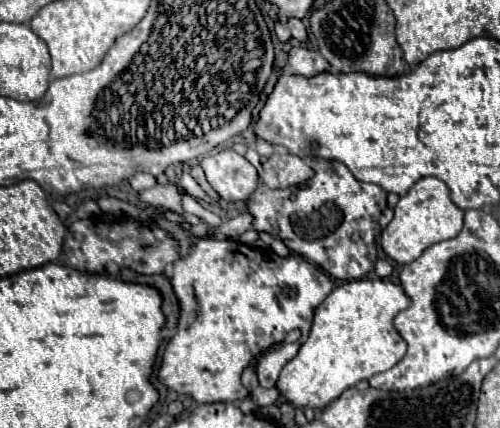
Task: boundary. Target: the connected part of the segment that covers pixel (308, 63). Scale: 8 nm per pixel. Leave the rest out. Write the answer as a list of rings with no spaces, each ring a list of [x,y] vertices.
[[[297,45],[297,47],[291,47],[289,51],[289,69],[291,73],[311,77],[321,71],[331,71],[331,65],[315,49]]]

